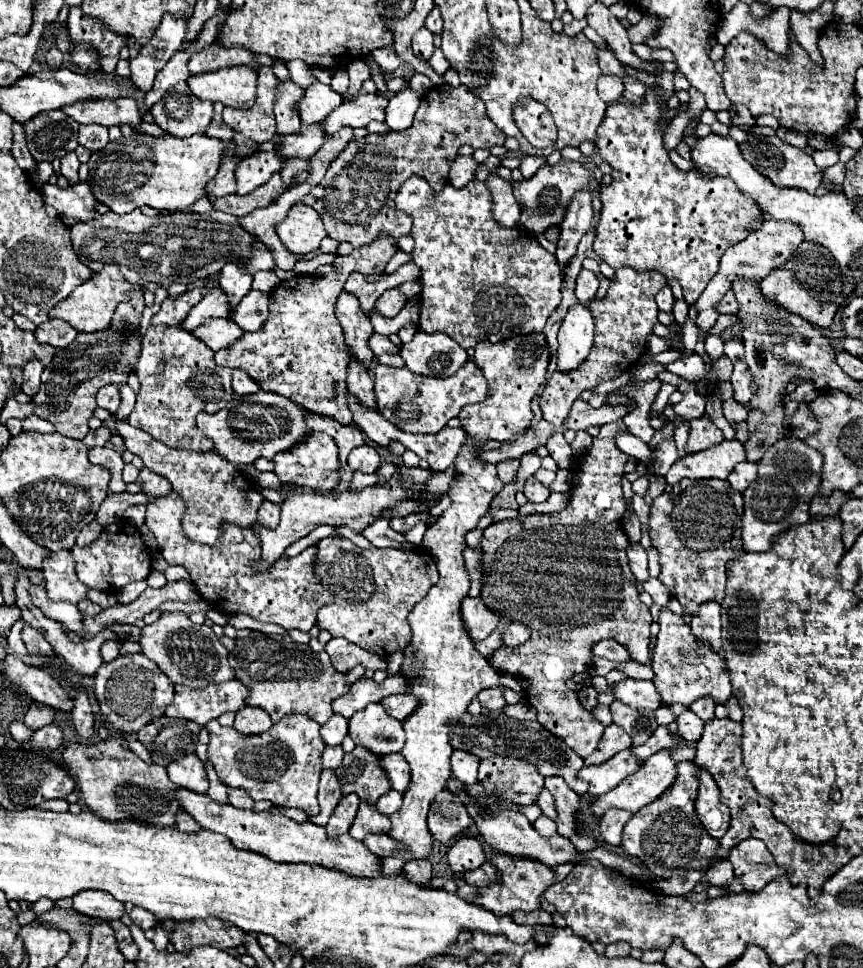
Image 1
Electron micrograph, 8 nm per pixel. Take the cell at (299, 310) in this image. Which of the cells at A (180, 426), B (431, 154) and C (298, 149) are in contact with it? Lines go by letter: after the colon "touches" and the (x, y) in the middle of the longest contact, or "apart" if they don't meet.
A: touches (220, 365)
B: touches (377, 239)
C: apart

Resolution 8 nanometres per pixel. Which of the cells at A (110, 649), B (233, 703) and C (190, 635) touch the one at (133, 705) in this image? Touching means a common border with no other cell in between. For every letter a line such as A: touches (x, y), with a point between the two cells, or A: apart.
A: touches (111, 660)
B: touches (172, 700)
C: touches (159, 667)

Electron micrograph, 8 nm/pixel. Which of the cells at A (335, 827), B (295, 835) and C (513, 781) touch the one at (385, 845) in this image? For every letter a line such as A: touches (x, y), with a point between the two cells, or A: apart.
A: apart
B: touches (371, 850)
C: apart

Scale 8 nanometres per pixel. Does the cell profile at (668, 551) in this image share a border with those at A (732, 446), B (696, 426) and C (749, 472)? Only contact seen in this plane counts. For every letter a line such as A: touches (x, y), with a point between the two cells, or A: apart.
A: touches (700, 479)
B: apart
C: touches (732, 487)

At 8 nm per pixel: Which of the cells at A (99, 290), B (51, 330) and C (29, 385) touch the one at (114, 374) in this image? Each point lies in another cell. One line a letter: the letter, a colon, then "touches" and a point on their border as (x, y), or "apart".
A: touches (94, 331)
B: touches (70, 343)
C: touches (40, 382)

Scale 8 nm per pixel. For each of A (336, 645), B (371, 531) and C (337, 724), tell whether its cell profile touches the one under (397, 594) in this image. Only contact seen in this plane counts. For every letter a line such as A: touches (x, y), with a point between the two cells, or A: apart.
A: touches (359, 646)
B: touches (393, 547)
C: apart

